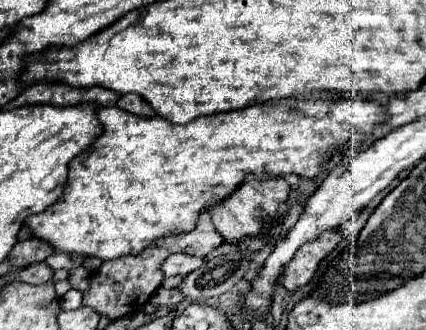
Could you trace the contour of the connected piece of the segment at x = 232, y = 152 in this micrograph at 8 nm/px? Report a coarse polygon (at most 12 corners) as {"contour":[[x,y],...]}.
{"contour":[[274,99],[186,125],[96,109],[54,251],[116,259],[258,179],[326,167],[384,105]]}

